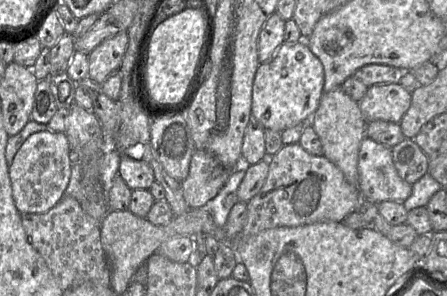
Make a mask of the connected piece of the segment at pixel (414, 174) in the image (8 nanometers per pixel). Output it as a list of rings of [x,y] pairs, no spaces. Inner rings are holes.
[[[405,138],[391,150],[399,176],[409,184],[413,185],[428,172],[429,158],[413,139]]]

